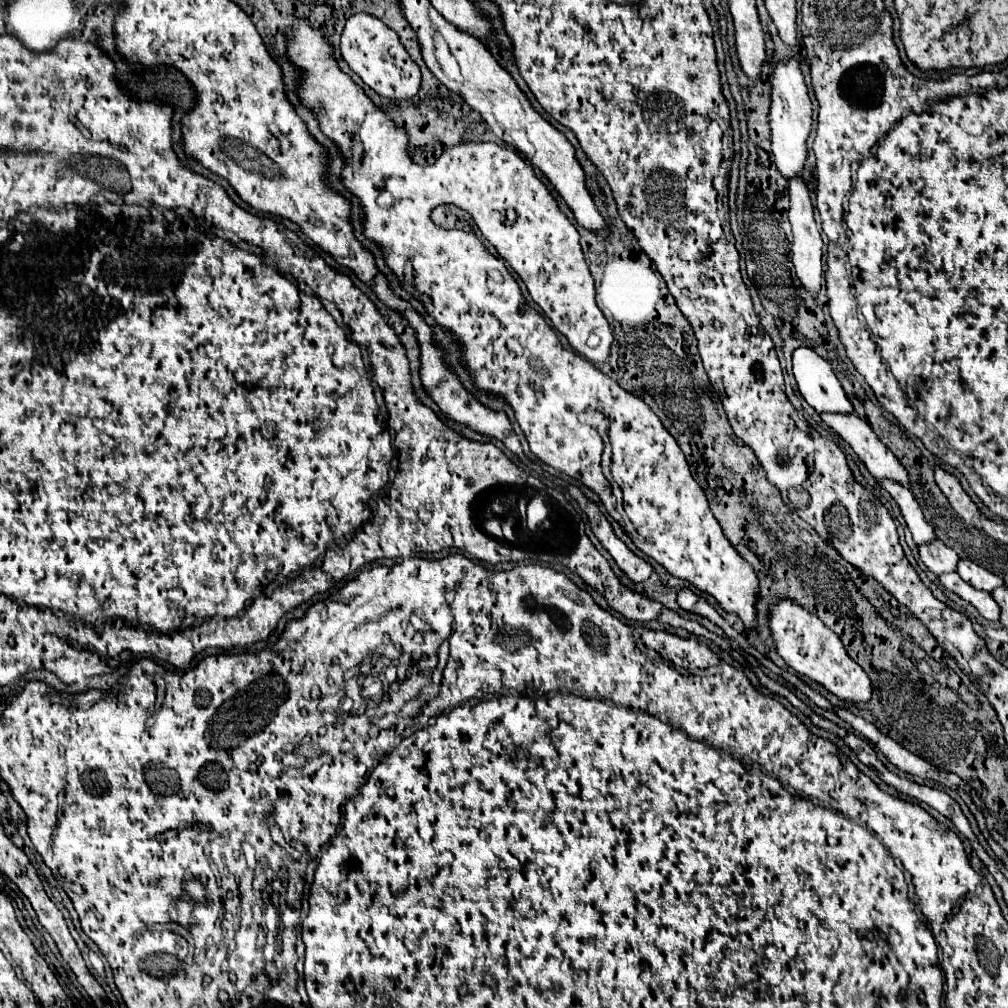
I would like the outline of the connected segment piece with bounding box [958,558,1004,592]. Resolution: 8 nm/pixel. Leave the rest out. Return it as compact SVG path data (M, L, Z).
M960 558L960 562L958 562L958 574L960 574L962 580L968 582L970 586L974 586L974 588L978 588L978 590L986 590L986 592L992 592L994 588L998 588L998 586L1004 584L1004 582L1000 580L1000 576L984 570L982 566L974 564L974 562L968 560L968 558Z

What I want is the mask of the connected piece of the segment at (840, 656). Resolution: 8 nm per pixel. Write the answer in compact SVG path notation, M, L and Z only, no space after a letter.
M782 600L772 608L770 628L776 638L778 654L794 672L824 686L828 692L842 700L868 702L872 698L872 682L868 674L852 660L840 638L830 628L826 628L820 618L794 604L792 600Z

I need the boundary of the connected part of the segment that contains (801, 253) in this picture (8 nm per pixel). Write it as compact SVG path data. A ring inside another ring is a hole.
M796 174L792 178L788 178L788 192L790 192L790 224L792 224L792 232L794 232L794 246L792 246L792 260L796 266L796 274L802 282L802 286L816 296L820 292L822 286L822 238L820 232L816 228L814 222L814 208L810 202L810 192L808 186L802 178L802 174Z

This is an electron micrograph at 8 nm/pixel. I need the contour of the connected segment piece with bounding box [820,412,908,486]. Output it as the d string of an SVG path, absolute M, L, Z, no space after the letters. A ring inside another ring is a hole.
M824 412L820 414L822 422L828 424L836 434L840 434L858 458L864 462L868 472L874 478L892 478L904 486L908 486L908 472L896 460L896 456L880 442L874 434L870 424L858 418L854 412L840 414L840 412Z

